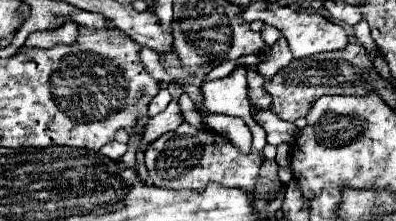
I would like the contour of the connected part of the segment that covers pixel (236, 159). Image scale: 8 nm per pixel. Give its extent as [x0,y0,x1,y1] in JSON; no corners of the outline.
[144,123,262,201]

